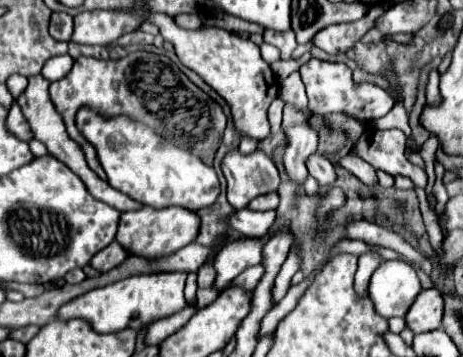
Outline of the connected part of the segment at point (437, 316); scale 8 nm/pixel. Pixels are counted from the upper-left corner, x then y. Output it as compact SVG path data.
M414 263L410 265L415 269L422 285L423 291L419 293L419 299L411 305L411 311L407 311L407 327L413 333L427 333L441 327L443 319L443 295L434 287L430 277Z

